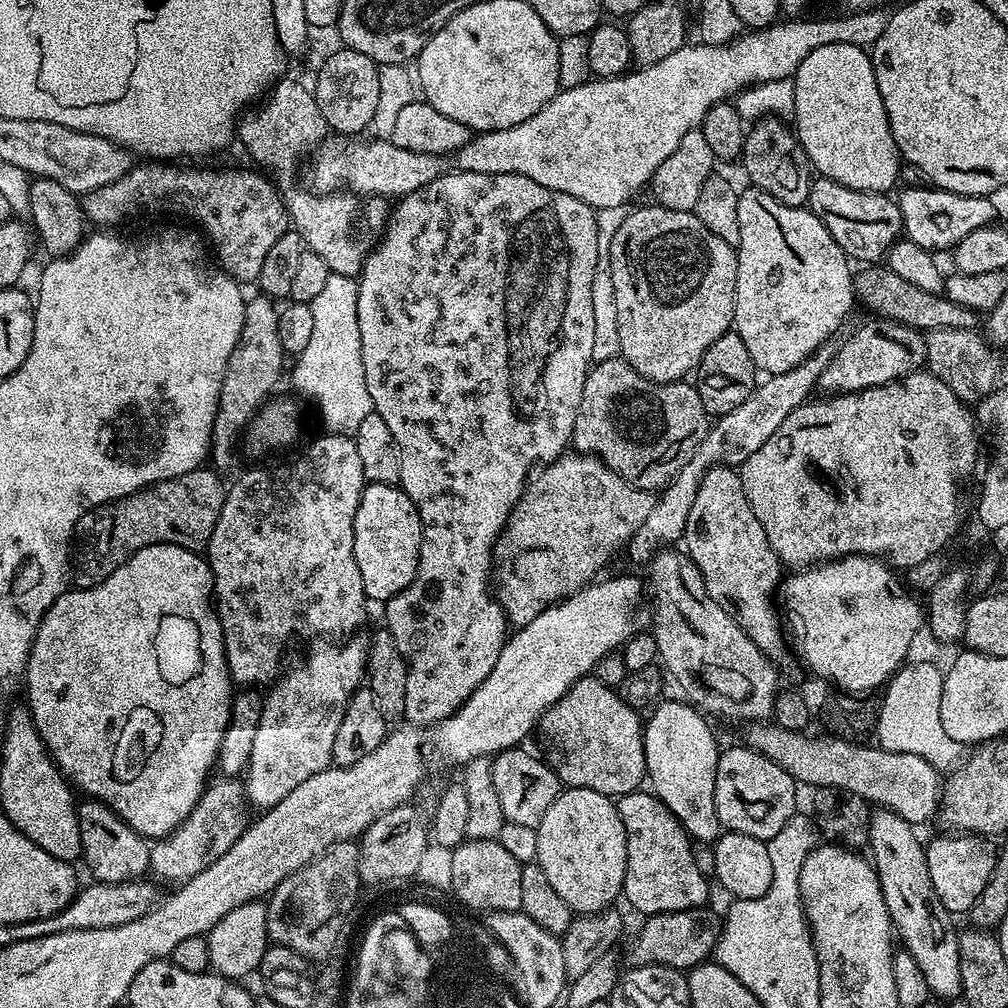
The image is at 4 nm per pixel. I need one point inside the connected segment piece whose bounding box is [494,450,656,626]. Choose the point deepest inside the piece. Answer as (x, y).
(572, 515)

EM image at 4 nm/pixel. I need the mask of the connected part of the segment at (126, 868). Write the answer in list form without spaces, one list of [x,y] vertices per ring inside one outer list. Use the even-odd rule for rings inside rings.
[[[88,798],[77,807],[76,813],[82,834],[82,864],[93,872],[96,880],[113,884],[143,877],[149,871],[149,841],[135,832],[109,804]]]

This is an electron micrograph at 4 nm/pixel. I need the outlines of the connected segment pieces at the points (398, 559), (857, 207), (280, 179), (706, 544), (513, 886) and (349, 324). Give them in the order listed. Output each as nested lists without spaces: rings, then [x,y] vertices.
[[[365,483],[354,518],[354,558],[369,601],[387,602],[414,578],[422,546],[422,522],[414,502],[395,484]]]
[[[830,178],[813,179],[806,205],[820,219],[822,226],[830,230],[834,242],[853,261],[880,262],[887,257],[893,244],[901,239],[904,223],[899,203],[891,195],[878,192],[863,192],[842,186]]]
[[[277,80],[263,104],[264,108],[256,106],[243,113],[238,124],[238,140],[244,143],[245,150],[261,164],[261,169],[269,168],[264,170],[276,172],[274,180],[281,189],[288,188],[296,176],[300,155],[303,152],[311,153],[317,145],[323,143],[330,129],[326,118],[322,118],[322,110],[318,110],[315,95],[309,89],[307,92],[296,80]]]
[[[717,464],[709,468],[698,486],[694,506],[682,537],[686,555],[698,566],[706,582],[706,590],[741,630],[749,636],[773,662],[780,662],[786,652],[786,632],[778,611],[778,589],[782,584],[782,565],[762,530],[762,522],[754,518],[750,502],[742,490],[740,473],[735,467]]]
[[[497,839],[465,840],[452,849],[453,884],[451,891],[465,908],[478,907],[484,913],[519,912],[522,906],[522,863]]]
[[[331,273],[311,306],[314,310],[314,331],[306,350],[295,357],[292,384],[316,407],[329,433],[352,436],[366,419],[366,414],[373,411],[370,393],[366,391],[366,374],[362,370],[357,281],[350,276]]]

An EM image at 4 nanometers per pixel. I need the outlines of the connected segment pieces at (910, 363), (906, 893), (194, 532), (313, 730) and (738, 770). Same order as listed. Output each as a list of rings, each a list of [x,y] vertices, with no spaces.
[[[872,318],[869,324],[864,324],[845,344],[837,347],[834,358],[826,370],[822,370],[818,388],[824,394],[843,394],[845,392],[861,392],[874,386],[889,384],[892,380],[898,380],[902,376],[908,376],[911,372],[921,371],[925,367],[928,355],[924,345],[925,337],[917,329],[909,324],[900,324],[897,320],[885,320]]]
[[[876,808],[868,817],[868,843],[872,848],[870,863],[876,869],[876,877],[882,886],[882,898],[892,919],[895,935],[905,951],[918,962],[930,986],[932,996],[952,1000],[961,995],[960,967],[958,966],[958,928],[952,925],[953,913],[938,902],[934,894],[934,882],[930,882],[930,870],[926,870],[925,845],[916,837],[917,829],[906,818],[894,814],[888,808]]]
[[[201,466],[121,500],[89,508],[80,517],[74,533],[75,587],[92,588],[100,584],[122,562],[151,544],[173,544],[192,552],[207,549],[226,495],[226,484],[215,474],[211,467]]]
[[[356,634],[343,642],[320,638],[313,644],[316,645],[309,650],[308,657],[297,668],[289,672],[287,669],[264,696],[254,750],[250,750],[250,762],[242,780],[253,809],[273,808],[290,790],[302,786],[310,774],[318,774],[332,764],[334,738],[338,735],[342,714],[346,714],[352,695],[365,683],[368,666],[365,637]]]
[[[751,746],[743,747],[725,747],[721,751],[718,758],[718,774],[714,778],[714,806],[718,806],[718,818],[727,831],[750,834],[754,838],[767,842],[774,838],[774,834],[778,834],[778,830],[782,830],[782,826],[786,826],[790,817],[797,815],[798,784],[789,772],[782,770],[782,766],[775,764],[770,757],[764,756]]]

